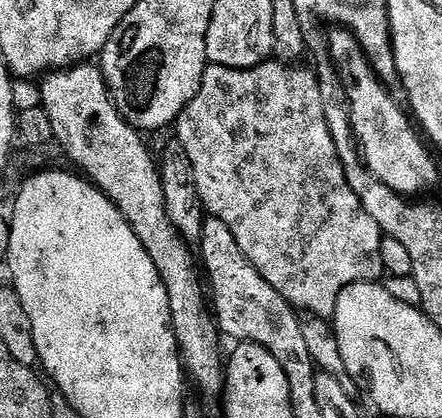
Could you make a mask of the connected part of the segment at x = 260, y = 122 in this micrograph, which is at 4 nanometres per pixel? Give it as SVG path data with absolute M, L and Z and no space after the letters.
M277 60L247 70L207 65L196 96L178 117L176 141L188 152L205 213L228 224L228 232L236 236L236 244L252 268L295 310L330 320L344 288L383 277L380 252L384 235L348 184L346 166L336 152L332 132L328 132L328 120L324 120L317 73L300 67Z

